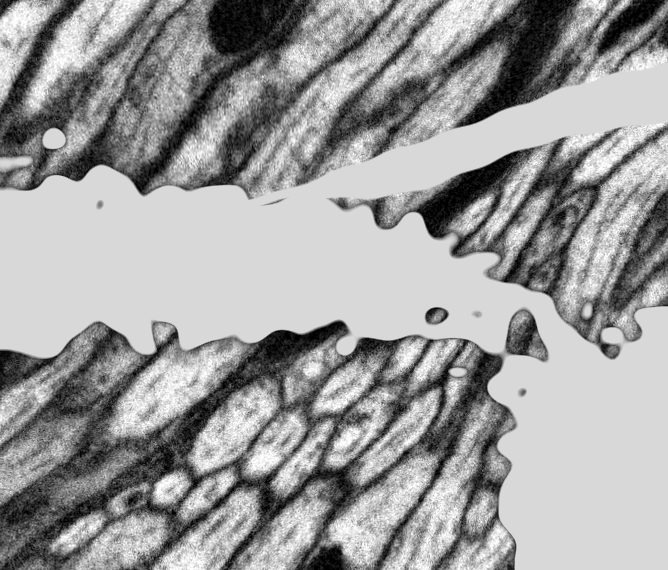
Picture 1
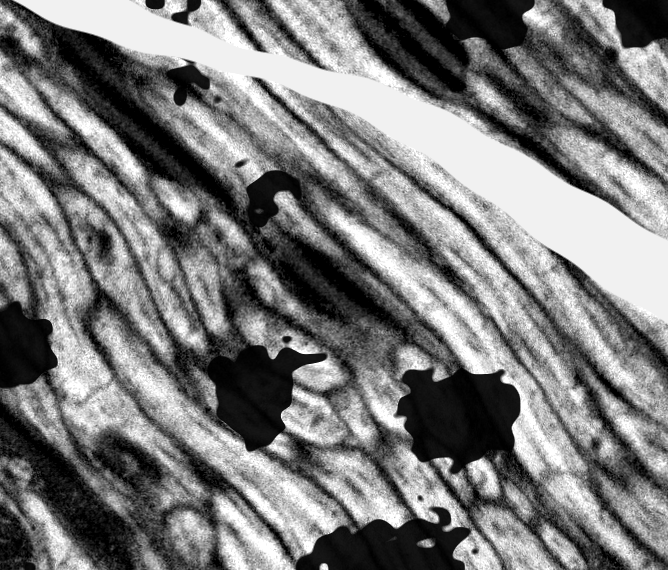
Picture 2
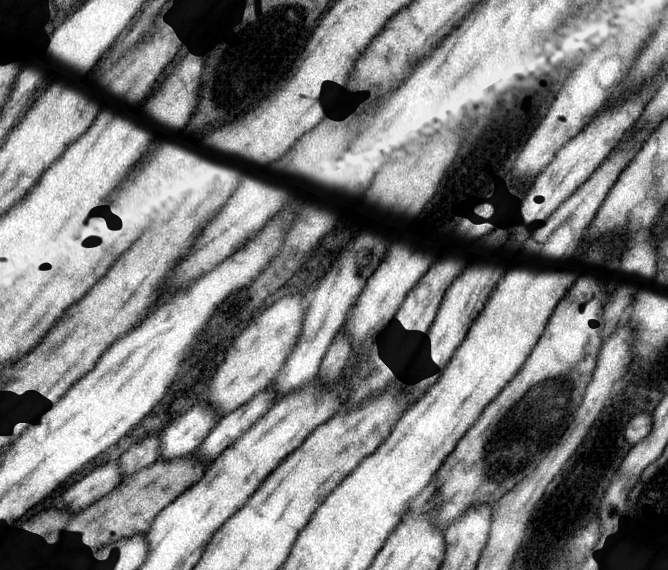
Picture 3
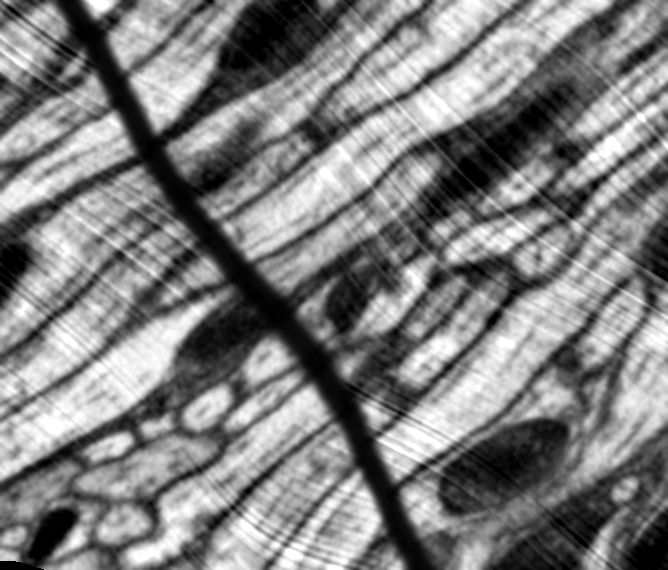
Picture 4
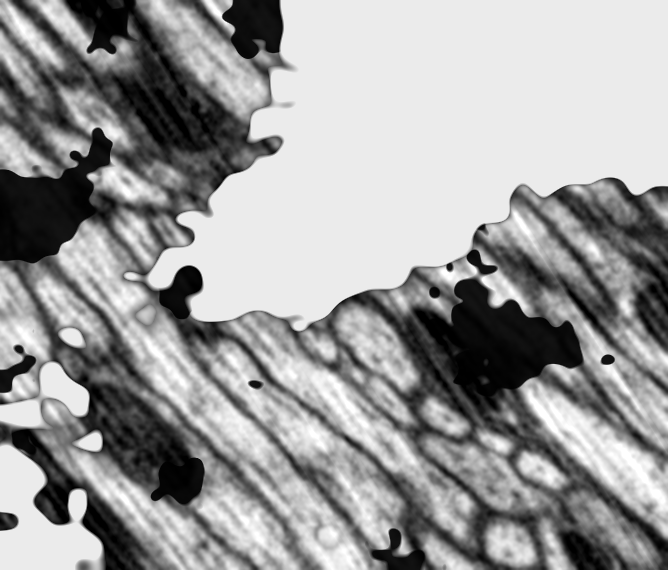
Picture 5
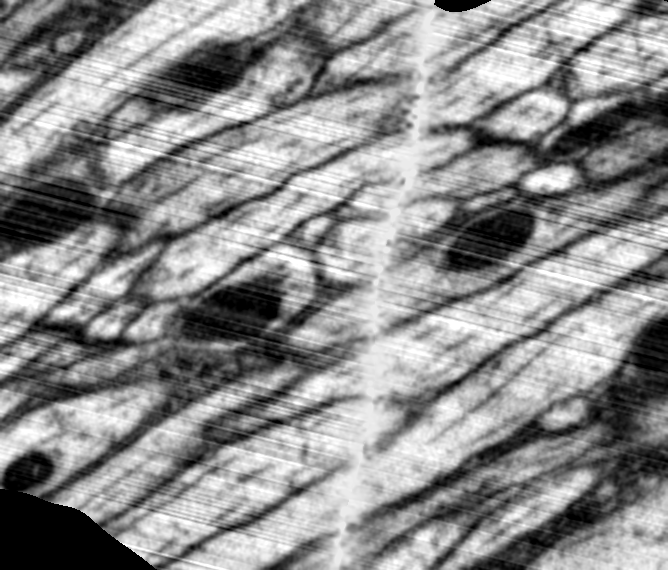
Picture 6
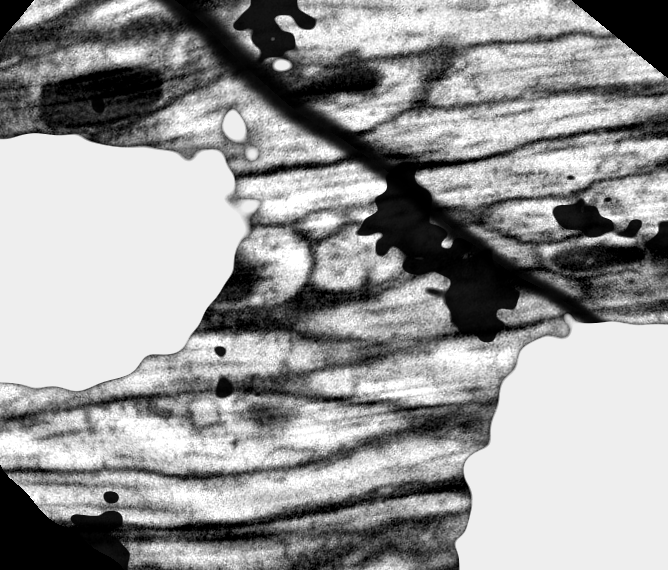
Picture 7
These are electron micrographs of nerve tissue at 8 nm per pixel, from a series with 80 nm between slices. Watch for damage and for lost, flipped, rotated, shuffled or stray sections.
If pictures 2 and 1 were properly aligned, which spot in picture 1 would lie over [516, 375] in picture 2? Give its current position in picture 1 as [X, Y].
[154, 377]

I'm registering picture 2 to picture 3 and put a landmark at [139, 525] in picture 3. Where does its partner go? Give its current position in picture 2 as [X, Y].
[506, 557]

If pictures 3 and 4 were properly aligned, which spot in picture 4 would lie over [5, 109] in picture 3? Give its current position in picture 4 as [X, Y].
[14, 98]

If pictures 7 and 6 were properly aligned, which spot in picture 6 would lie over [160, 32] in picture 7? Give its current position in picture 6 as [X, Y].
[67, 143]

